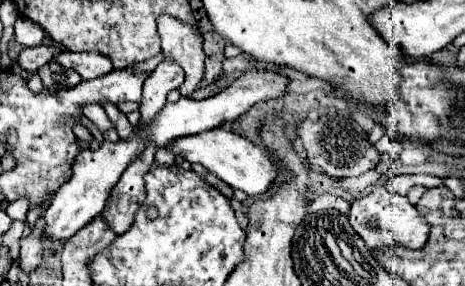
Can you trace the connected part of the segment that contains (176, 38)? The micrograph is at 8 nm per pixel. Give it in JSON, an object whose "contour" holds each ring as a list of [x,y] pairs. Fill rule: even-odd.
{"contour":[[[159,16],[159,36],[163,42],[163,58],[177,62],[185,70],[185,82],[181,84],[181,96],[191,96],[203,80],[205,52],[203,38],[193,26],[181,24],[171,16]]]}

